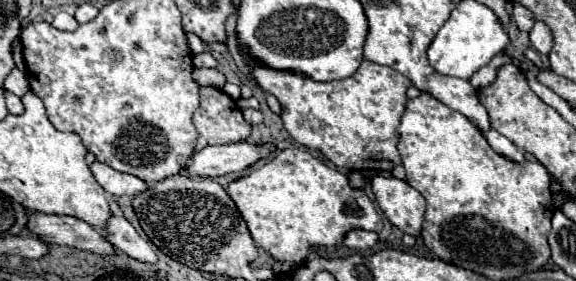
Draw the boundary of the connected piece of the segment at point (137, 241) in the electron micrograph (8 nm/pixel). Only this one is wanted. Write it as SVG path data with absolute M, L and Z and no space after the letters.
M115 215L115 217L111 217L111 221L107 221L105 237L117 251L121 251L133 259L147 261L147 263L157 261L157 255L151 249L151 245L133 229L133 225L123 215Z

